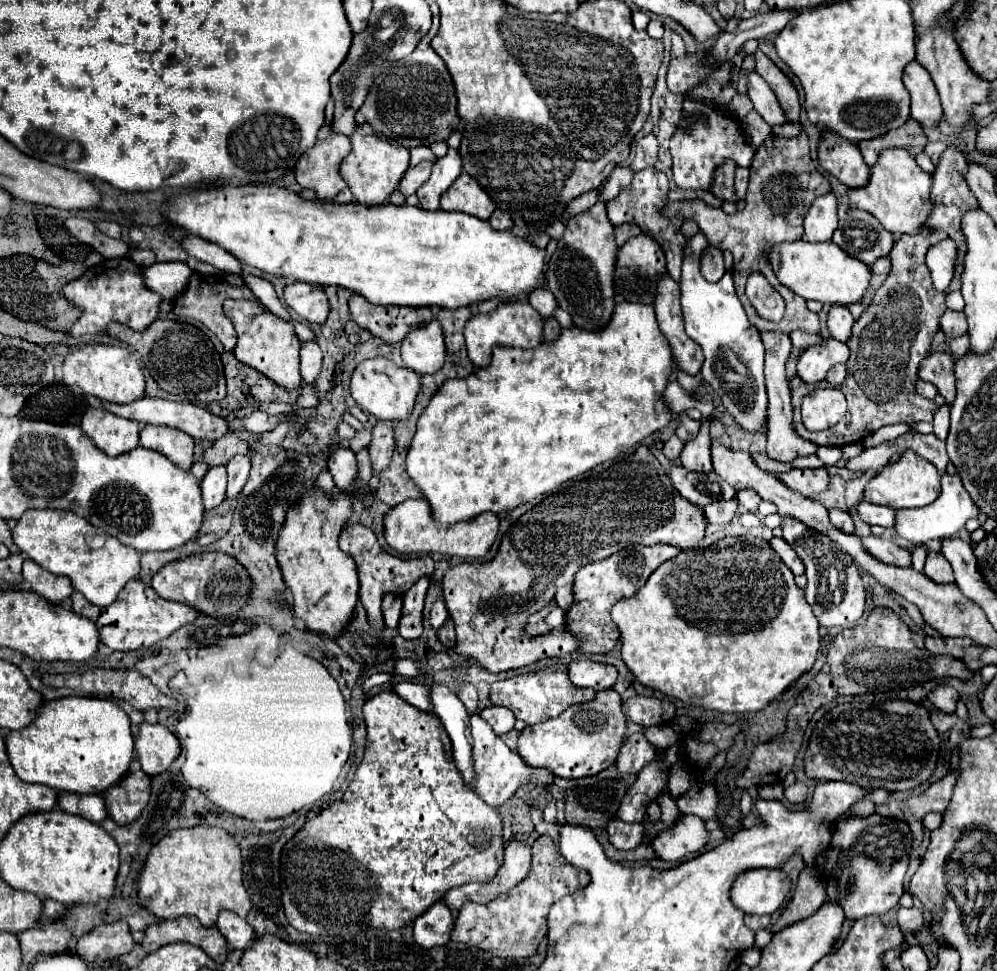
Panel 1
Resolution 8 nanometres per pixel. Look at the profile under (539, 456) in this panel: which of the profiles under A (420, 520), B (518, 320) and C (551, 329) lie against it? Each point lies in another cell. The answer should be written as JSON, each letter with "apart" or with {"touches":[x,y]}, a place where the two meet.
{"A":{"touches":[457,522]},"B":{"touches":[507,347]},"C":{"touches":[555,340]}}

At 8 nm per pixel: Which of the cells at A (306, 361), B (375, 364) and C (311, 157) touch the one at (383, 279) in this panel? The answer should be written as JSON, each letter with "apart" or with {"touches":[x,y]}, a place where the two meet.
{"A":"apart","B":"apart","C":{"touches":[324,200]}}

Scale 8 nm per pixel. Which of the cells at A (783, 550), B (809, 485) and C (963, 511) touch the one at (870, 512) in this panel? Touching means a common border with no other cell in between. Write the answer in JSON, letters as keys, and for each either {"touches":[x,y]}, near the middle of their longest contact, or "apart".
{"A":"apart","B":"apart","C":{"touches":[894,518]}}

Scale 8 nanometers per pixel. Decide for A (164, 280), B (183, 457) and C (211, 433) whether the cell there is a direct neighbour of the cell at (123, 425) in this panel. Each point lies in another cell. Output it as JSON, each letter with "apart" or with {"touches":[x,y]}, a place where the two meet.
{"A":"apart","B":{"touches":[138,435]},"C":{"touches":[121,416]}}

